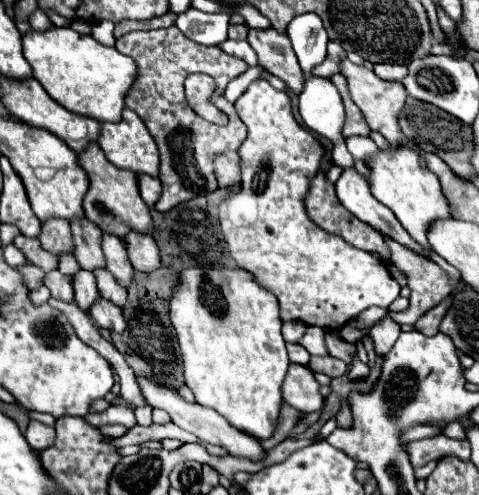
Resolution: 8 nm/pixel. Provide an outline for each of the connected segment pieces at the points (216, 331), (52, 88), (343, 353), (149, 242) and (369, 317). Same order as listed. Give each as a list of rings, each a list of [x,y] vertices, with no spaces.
[[[186,268],[180,272],[180,280],[170,298],[170,322],[182,350],[184,382],[194,392],[196,402],[220,412],[234,428],[262,440],[270,438],[276,428],[280,404],[284,402],[280,386],[290,364],[276,296],[262,288],[254,276],[242,268]]]
[[[56,26],[44,32],[30,30],[22,36],[22,46],[24,58],[32,66],[32,76],[60,106],[98,122],[120,122],[124,90],[136,80],[136,64],[132,58],[120,54],[116,48],[96,42],[92,36]]]
[[[326,334],[326,346],[328,346],[328,352],[330,352],[334,358],[344,360],[346,364],[352,364],[354,356],[358,354],[358,350],[356,350],[354,344],[344,342],[344,340],[342,340],[340,336],[336,336],[336,334]]]
[[[128,232],[122,242],[126,244],[128,258],[138,272],[154,272],[160,268],[160,252],[156,248],[156,242],[150,234],[140,232]]]
[[[368,308],[356,320],[352,320],[352,324],[358,328],[368,328],[368,326],[376,324],[378,320],[382,320],[386,314],[388,314],[388,310],[384,310],[384,308]]]

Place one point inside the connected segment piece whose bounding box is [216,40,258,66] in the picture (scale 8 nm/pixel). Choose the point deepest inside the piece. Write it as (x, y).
(240, 48)

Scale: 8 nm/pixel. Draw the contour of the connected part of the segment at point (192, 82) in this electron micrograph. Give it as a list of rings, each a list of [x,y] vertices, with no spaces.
[[[190,74],[186,78],[186,100],[188,100],[190,108],[208,122],[224,124],[224,120],[222,120],[224,112],[218,110],[210,102],[210,96],[212,96],[214,90],[214,79],[206,76],[206,74]]]

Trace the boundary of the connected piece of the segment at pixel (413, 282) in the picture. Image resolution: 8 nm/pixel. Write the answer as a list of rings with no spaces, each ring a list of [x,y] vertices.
[[[386,240],[386,244],[390,246],[392,250],[392,264],[396,264],[408,278],[408,288],[410,288],[410,306],[402,312],[390,312],[390,318],[396,322],[396,324],[414,324],[424,312],[428,312],[430,308],[438,306],[450,292],[452,292],[452,282],[448,278],[448,274],[432,264],[430,260],[424,260],[422,256],[416,256],[412,252],[408,252],[408,248],[404,248],[402,244],[396,244],[394,240]]]

